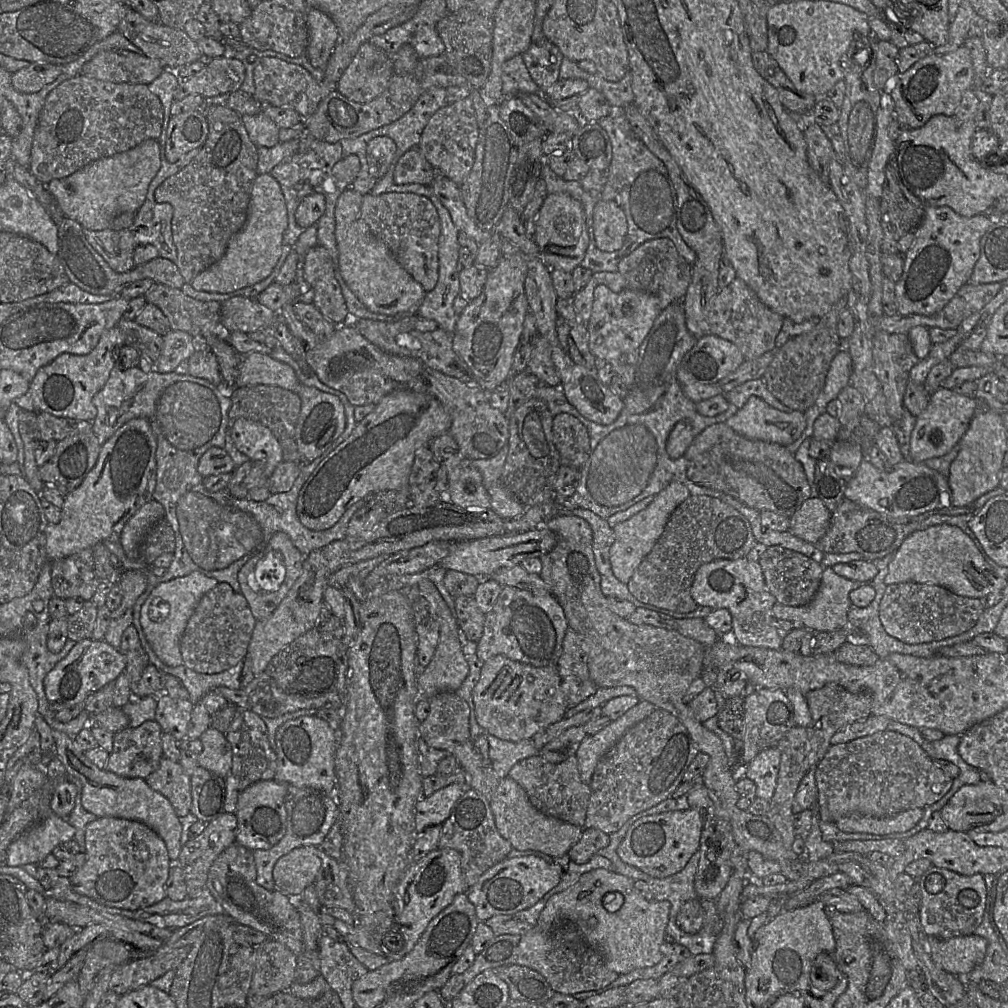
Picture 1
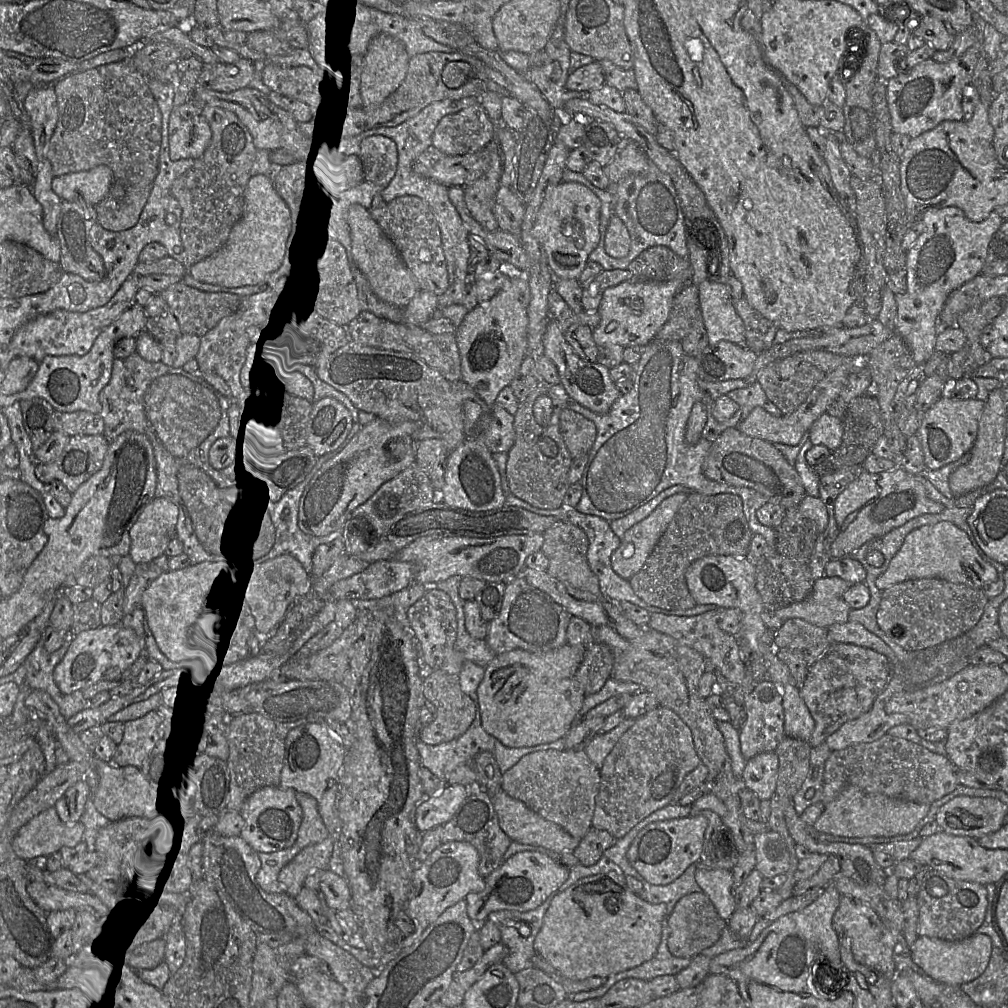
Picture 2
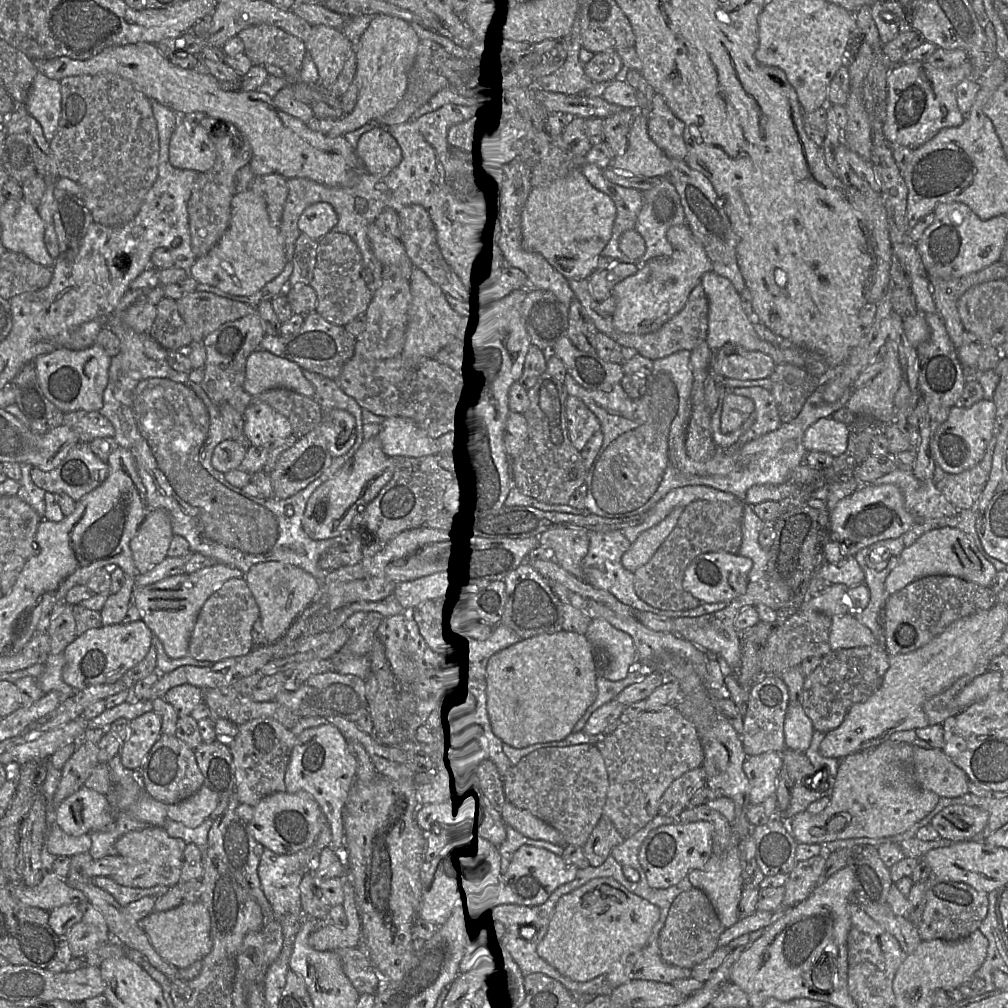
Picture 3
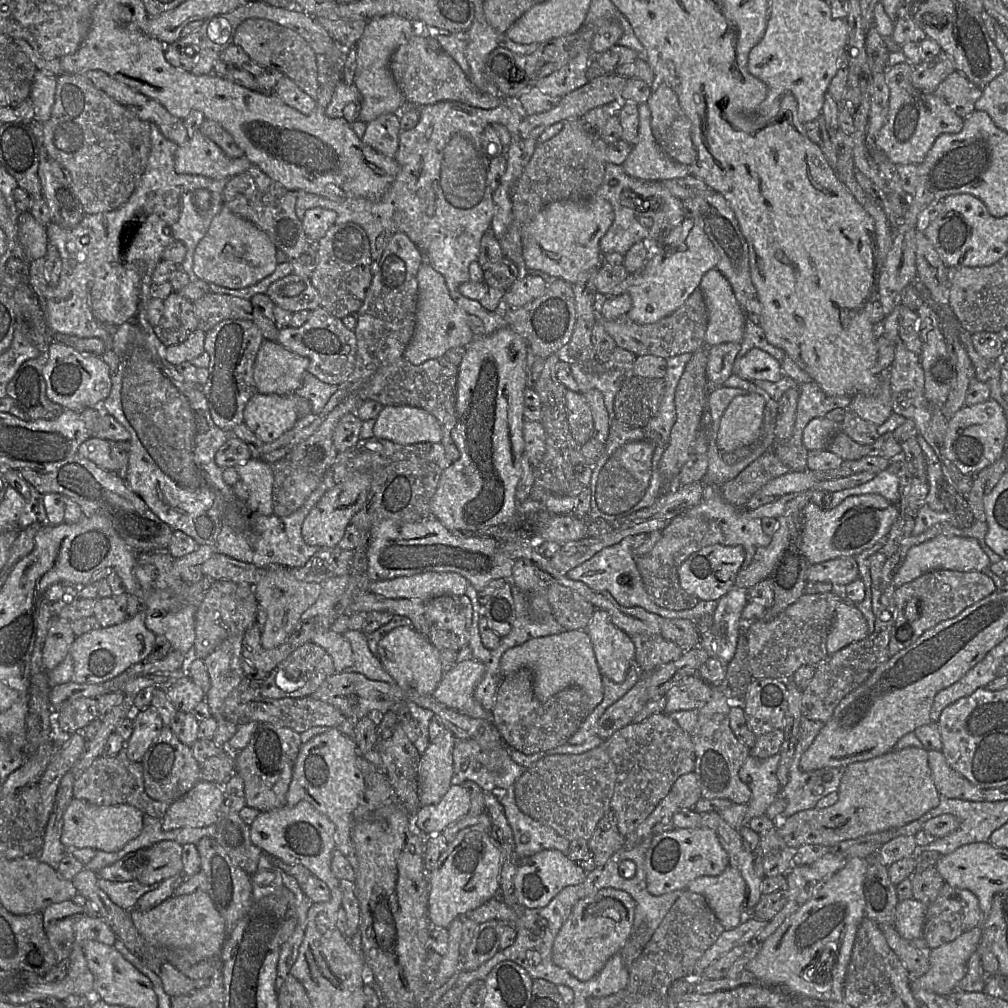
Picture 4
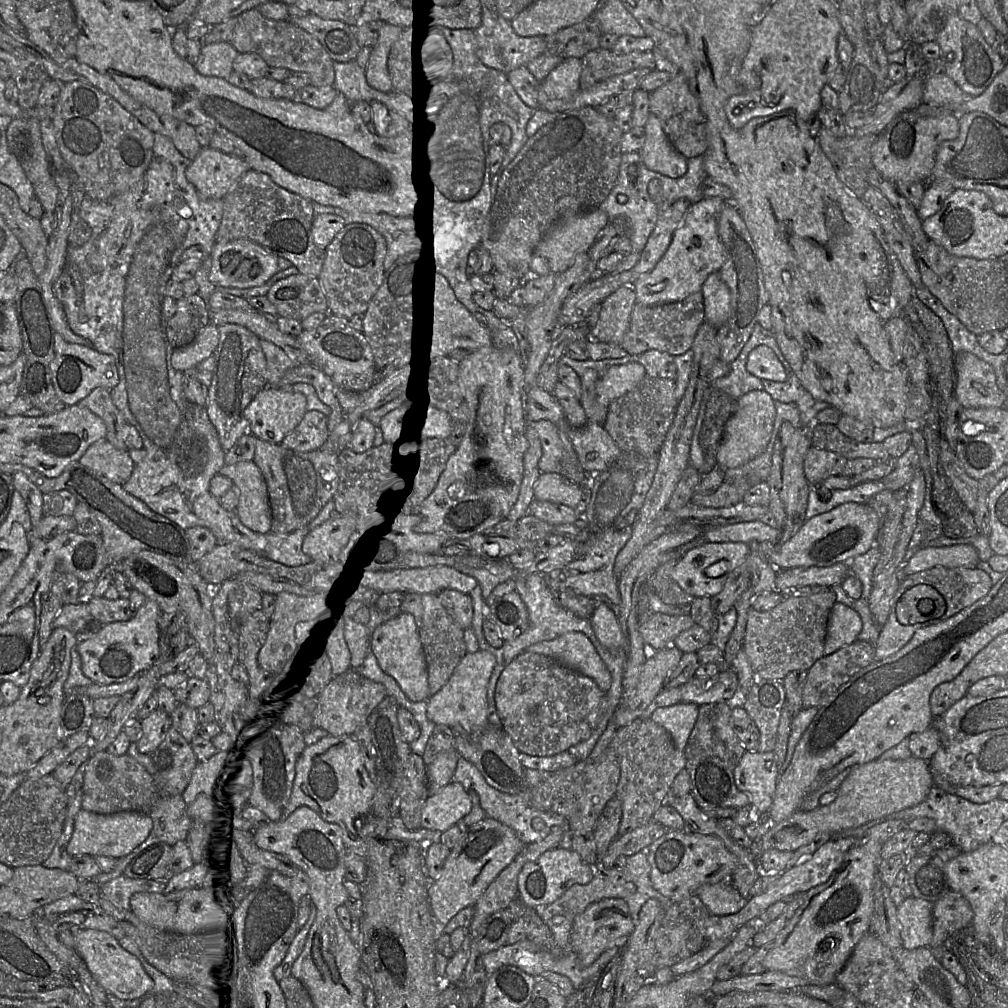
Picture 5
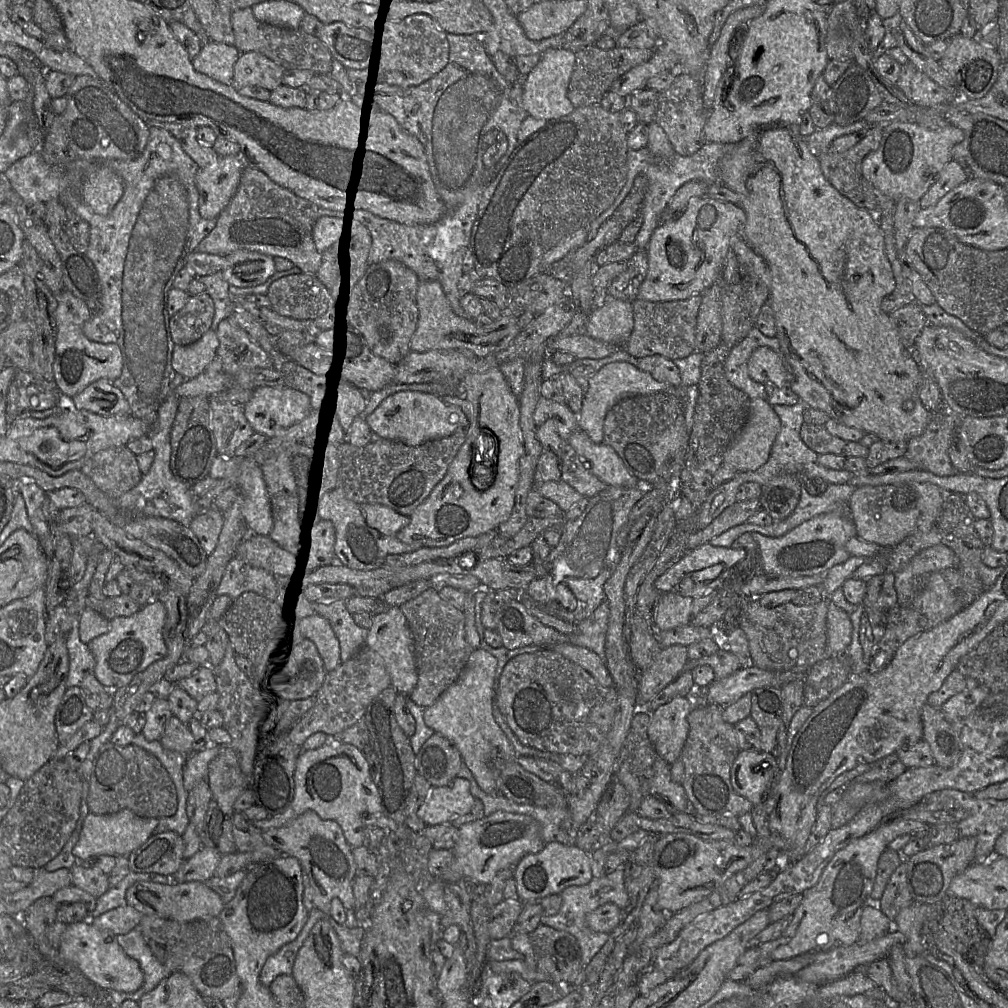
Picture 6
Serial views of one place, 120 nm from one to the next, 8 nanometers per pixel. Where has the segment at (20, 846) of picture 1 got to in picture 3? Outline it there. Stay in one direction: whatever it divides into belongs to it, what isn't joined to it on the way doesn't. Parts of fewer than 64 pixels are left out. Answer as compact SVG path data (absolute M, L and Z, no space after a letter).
M56 823L49 826L45 838L45 848L55 856L71 857L89 852L91 845L90 834L72 836L65 833Z

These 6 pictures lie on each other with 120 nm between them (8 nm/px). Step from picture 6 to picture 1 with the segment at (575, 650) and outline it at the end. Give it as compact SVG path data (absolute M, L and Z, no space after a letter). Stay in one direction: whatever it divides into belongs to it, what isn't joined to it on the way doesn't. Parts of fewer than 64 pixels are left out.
M497 655L484 662L481 676L473 689L476 719L484 733L498 739L519 742L565 718L569 709L562 691L563 678L558 666L534 667Z

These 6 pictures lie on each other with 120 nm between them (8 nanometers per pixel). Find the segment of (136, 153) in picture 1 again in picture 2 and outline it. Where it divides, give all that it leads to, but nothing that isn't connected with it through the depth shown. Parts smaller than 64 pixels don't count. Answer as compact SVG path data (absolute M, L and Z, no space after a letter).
M99 165L87 171L79 171L52 180L52 189L62 200L95 206L109 193L113 172L106 165Z

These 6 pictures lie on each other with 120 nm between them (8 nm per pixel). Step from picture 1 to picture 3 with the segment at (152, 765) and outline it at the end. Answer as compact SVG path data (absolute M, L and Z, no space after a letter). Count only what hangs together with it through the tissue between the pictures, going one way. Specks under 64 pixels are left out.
M153 710L129 722L128 737L122 743L120 759L124 767L138 771L145 757L160 738L162 718Z

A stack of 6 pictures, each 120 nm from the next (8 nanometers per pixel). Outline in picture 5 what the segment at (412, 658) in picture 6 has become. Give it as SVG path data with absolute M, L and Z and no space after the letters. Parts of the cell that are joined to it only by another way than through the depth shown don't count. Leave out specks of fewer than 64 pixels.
M401 612L378 626L371 635L371 651L380 668L395 679L409 700L427 701L430 697L427 664L413 615Z

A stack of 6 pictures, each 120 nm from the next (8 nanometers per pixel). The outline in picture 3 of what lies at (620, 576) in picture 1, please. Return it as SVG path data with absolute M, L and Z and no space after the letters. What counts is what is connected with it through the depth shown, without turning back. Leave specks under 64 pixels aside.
M685 507L674 508L661 522L642 532L622 556L622 565L634 572L649 562L673 531Z

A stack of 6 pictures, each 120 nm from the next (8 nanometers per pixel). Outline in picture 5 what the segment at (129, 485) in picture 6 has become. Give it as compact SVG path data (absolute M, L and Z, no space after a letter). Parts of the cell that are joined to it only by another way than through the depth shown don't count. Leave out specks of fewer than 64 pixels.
M106 439L92 444L79 462L122 486L129 480L135 465L129 451L115 448Z

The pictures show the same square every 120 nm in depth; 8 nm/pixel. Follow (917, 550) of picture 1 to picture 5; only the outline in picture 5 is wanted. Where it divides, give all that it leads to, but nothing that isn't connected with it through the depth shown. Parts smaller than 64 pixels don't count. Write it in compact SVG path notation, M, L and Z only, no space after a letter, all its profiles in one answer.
M969 544L928 547L917 551L904 568L909 576L936 566L976 568L980 559L976 548Z

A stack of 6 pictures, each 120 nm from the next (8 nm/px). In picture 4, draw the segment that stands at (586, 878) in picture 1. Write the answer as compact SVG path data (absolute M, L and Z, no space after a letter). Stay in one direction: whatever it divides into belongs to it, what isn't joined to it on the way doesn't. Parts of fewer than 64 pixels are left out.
M603 888L594 895L579 900L554 940L554 964L580 981L592 979L625 946L632 932L635 906L630 894L614 888Z

